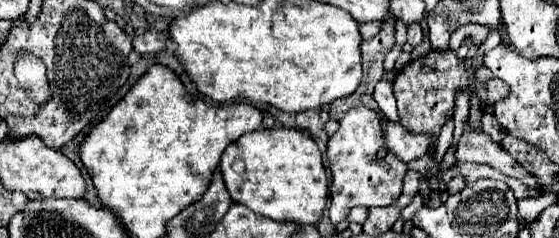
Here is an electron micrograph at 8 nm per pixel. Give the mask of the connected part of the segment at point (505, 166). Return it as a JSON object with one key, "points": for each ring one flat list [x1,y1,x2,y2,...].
{"points":[[468,121,464,125,464,133,458,141,456,159,458,161,474,161,474,163,490,165,490,167,502,171,508,177,516,177,516,179,524,181,524,185,528,185,530,189,540,191,540,185,538,185,536,177,526,173,524,167,520,163,516,163,504,149,500,149,500,145,496,141,492,141,480,129,474,129]]}

